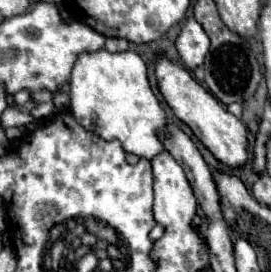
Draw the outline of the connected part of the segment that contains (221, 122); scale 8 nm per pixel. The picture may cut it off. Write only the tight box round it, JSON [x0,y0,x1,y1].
[157,58,249,168]

